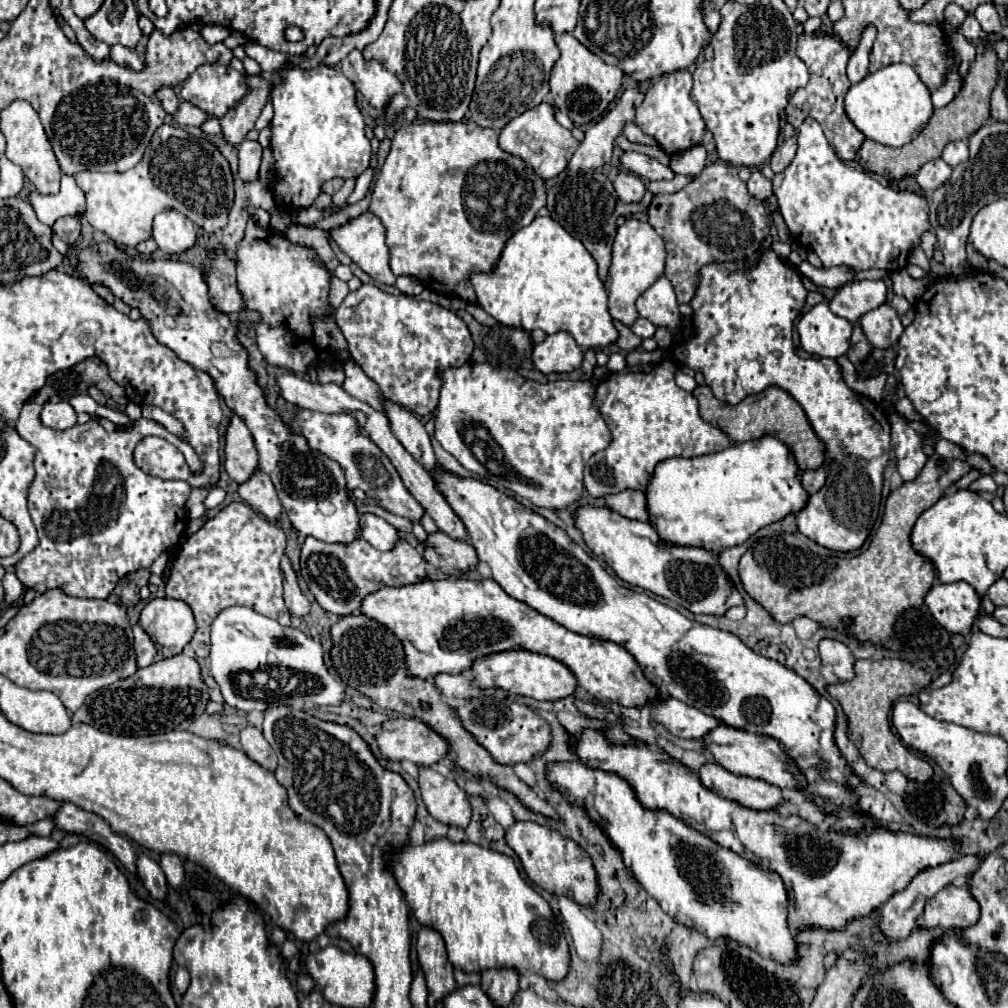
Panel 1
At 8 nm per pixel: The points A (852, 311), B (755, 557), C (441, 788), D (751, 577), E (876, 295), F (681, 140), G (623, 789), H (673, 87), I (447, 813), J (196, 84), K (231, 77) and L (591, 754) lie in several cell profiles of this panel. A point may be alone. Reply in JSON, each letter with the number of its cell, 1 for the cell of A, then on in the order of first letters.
{"A":1,"B":2,"C":3,"D":2,"E":1,"F":4,"G":5,"H":4,"I":3,"J":6,"K":6,"L":7}

